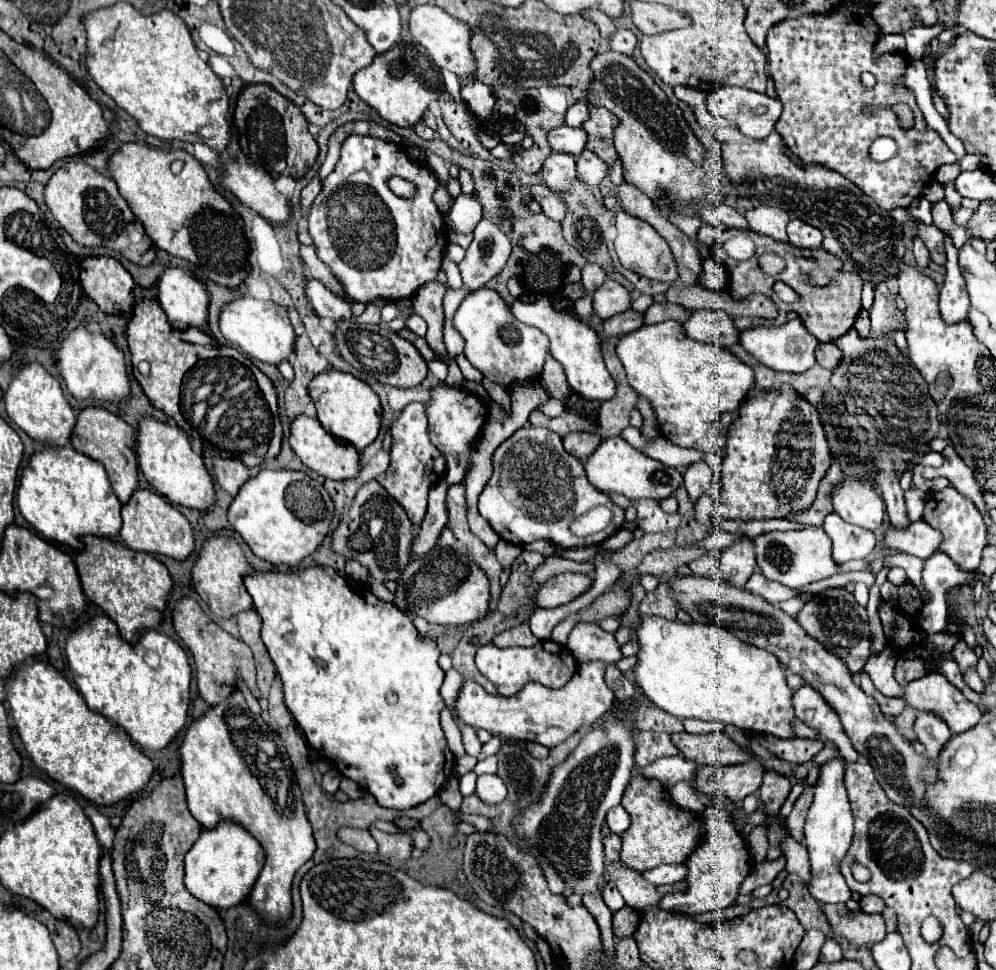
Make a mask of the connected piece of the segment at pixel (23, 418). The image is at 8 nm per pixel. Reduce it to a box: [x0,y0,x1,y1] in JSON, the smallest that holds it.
[5,362,77,446]

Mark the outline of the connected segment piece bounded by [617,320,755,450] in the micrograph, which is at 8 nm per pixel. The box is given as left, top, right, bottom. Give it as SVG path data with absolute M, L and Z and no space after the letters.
M667 320L653 326L641 326L619 338L617 356L625 366L629 386L651 400L665 438L683 448L705 450L707 432L719 422L721 414L735 412L755 388L751 366L743 364L729 350L691 340L683 326Z

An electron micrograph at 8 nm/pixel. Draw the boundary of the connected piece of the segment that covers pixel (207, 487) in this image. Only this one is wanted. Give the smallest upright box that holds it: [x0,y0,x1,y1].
[137,418,217,512]

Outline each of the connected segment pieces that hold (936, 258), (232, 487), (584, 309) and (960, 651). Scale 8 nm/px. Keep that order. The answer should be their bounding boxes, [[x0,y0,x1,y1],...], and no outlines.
[[905,222,947,266],[215,458,249,496],[575,294,593,318],[951,640,979,674]]

